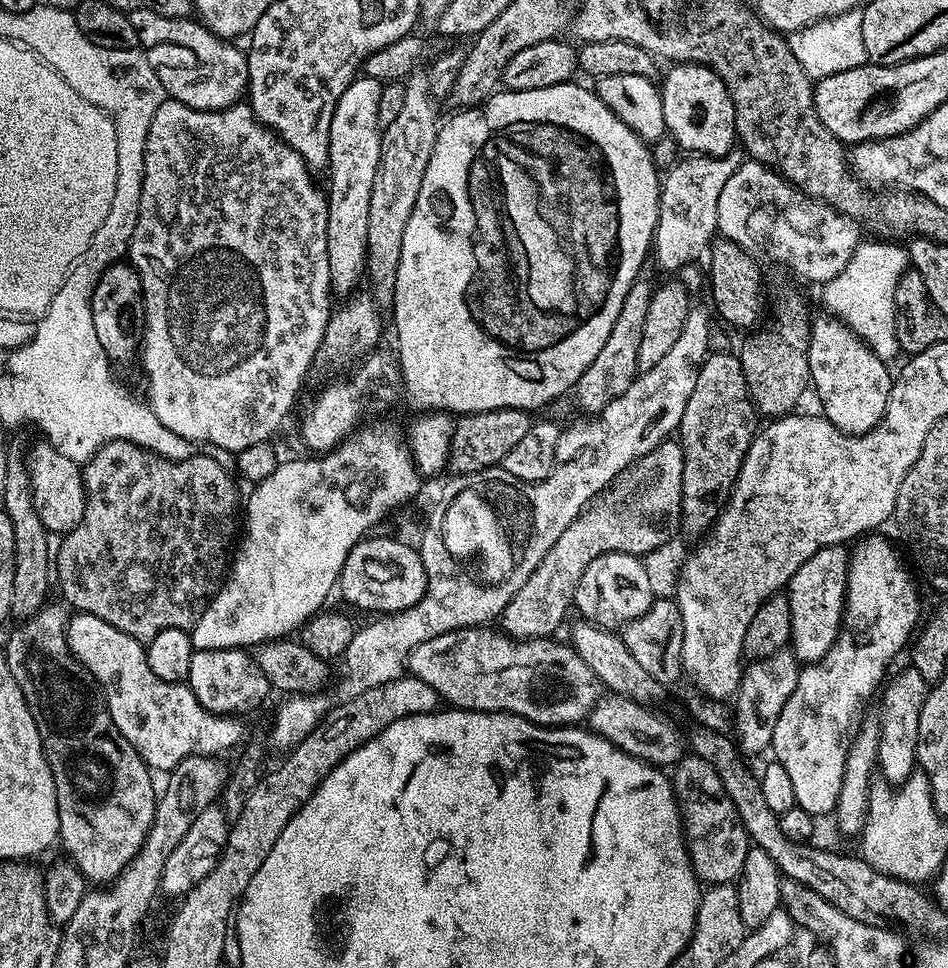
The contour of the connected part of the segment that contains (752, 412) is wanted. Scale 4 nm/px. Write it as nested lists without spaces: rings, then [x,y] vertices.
[[[716,352],[705,359],[698,370],[698,382],[694,382],[694,391],[690,394],[690,402],[686,402],[686,410],[682,410],[678,442],[684,450],[684,470],[682,472],[682,506],[680,518],[683,531],[707,533],[716,523],[724,505],[732,494],[732,487],[740,477],[742,462],[752,445],[752,437],[758,431],[758,413],[756,406],[748,394],[748,383],[742,370],[739,355],[732,352]]]

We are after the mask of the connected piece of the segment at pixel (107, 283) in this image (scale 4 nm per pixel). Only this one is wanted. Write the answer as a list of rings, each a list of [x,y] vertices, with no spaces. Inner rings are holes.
[[[128,262],[111,264],[98,278],[92,295],[94,330],[98,330],[98,342],[106,350],[109,361],[128,360],[137,355],[144,334],[144,291],[140,276]]]

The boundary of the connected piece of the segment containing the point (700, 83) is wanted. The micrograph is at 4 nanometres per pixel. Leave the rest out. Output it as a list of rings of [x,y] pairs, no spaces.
[[[676,62],[671,65],[672,68],[664,76],[664,84],[659,85],[660,97],[662,98],[662,114],[664,115],[664,127],[667,135],[673,136],[682,147],[685,148],[685,153],[699,154],[701,156],[726,156],[733,151],[732,147],[737,147],[738,137],[736,134],[736,107],[732,105],[730,94],[726,90],[726,86],[722,82],[722,78],[718,78],[718,74],[712,69],[706,67],[704,64],[689,64],[687,62]]]

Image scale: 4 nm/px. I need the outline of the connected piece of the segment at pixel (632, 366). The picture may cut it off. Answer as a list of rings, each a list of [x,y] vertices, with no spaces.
[[[651,267],[641,268],[640,273],[634,278],[630,290],[626,290],[626,298],[622,302],[622,310],[618,310],[618,318],[614,318],[614,326],[610,326],[610,338],[598,350],[594,362],[586,366],[582,378],[577,382],[574,389],[574,397],[588,414],[600,412],[610,402],[626,390],[636,381],[641,371],[638,366],[638,350],[642,347],[642,330],[646,327],[646,314],[650,310],[650,298],[657,290],[657,285],[652,284]]]

